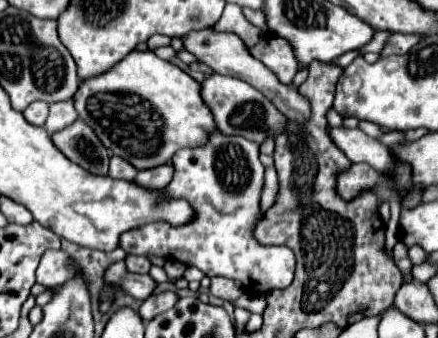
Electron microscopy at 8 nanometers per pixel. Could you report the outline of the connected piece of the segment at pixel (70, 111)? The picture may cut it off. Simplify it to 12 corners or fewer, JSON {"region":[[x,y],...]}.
{"region":[[73,100],[49,104],[49,136],[77,120]]}

